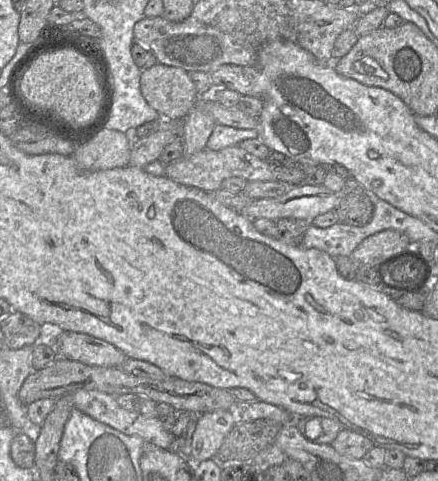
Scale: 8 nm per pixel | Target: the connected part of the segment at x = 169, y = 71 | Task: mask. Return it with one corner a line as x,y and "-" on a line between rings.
161,63
142,70
140,90
160,118
168,121
182,121
199,97
185,70

